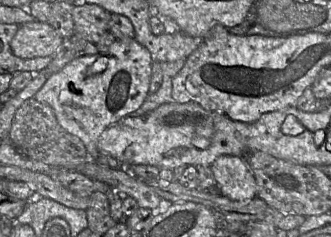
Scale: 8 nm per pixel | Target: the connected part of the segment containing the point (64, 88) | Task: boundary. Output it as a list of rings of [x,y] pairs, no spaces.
[[[116,39],[107,51],[79,57],[59,72],[50,75],[33,98],[50,106],[60,126],[69,134],[78,137],[85,145],[88,153],[97,161],[100,155],[98,139],[101,134],[140,108],[149,95],[152,62],[148,49],[135,39]]]

